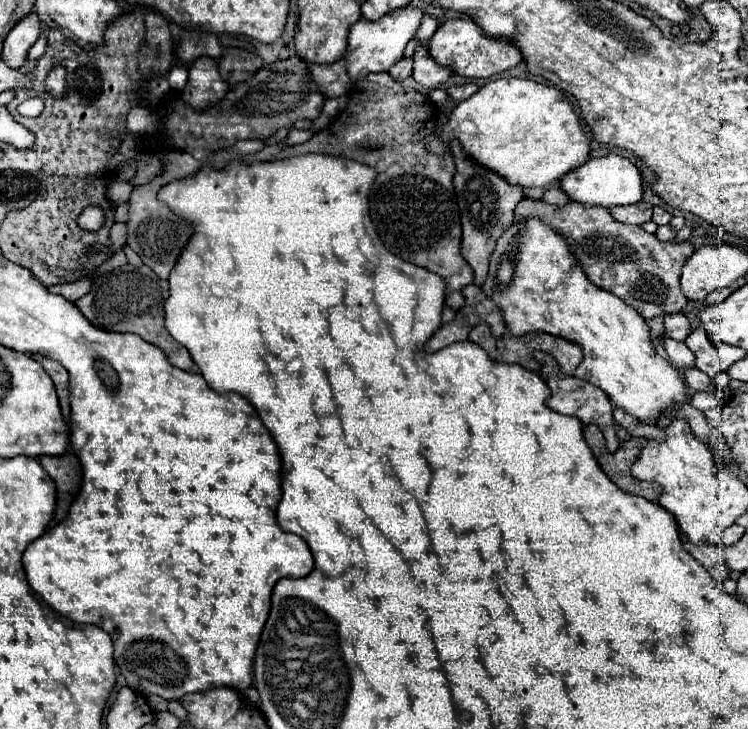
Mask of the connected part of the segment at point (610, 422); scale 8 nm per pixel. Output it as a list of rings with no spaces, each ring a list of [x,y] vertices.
[[[536,352],[536,358],[542,362],[542,378],[546,382],[546,386],[550,388],[552,396],[546,400],[546,406],[550,406],[554,412],[560,412],[560,414],[568,414],[568,416],[576,416],[584,426],[588,424],[596,424],[604,438],[606,438],[606,448],[610,452],[616,452],[618,450],[618,436],[616,436],[616,430],[614,430],[614,418],[612,418],[612,404],[608,400],[608,396],[592,386],[590,382],[584,382],[580,378],[574,378],[574,376],[564,376],[564,374],[558,374],[558,366],[554,366],[554,358],[550,358],[550,354],[538,354]]]

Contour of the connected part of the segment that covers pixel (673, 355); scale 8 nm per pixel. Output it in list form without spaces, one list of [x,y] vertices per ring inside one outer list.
[[[666,336],[664,338],[664,350],[668,352],[668,358],[676,368],[684,370],[686,366],[694,366],[694,354],[684,342],[678,342],[678,340],[672,340]]]

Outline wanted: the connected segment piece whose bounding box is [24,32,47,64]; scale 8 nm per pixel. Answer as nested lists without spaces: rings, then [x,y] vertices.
[[[41,32],[38,40],[34,43],[32,48],[30,48],[30,52],[28,54],[28,58],[24,64],[28,62],[38,60],[42,57],[46,51],[47,47],[47,35],[44,32]]]

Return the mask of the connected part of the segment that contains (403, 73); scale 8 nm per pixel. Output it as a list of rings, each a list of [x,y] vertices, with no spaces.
[[[408,58],[408,60],[400,60],[400,62],[396,62],[390,70],[388,70],[388,74],[396,80],[396,82],[404,82],[408,76],[410,76],[410,70],[412,70],[412,58]]]

